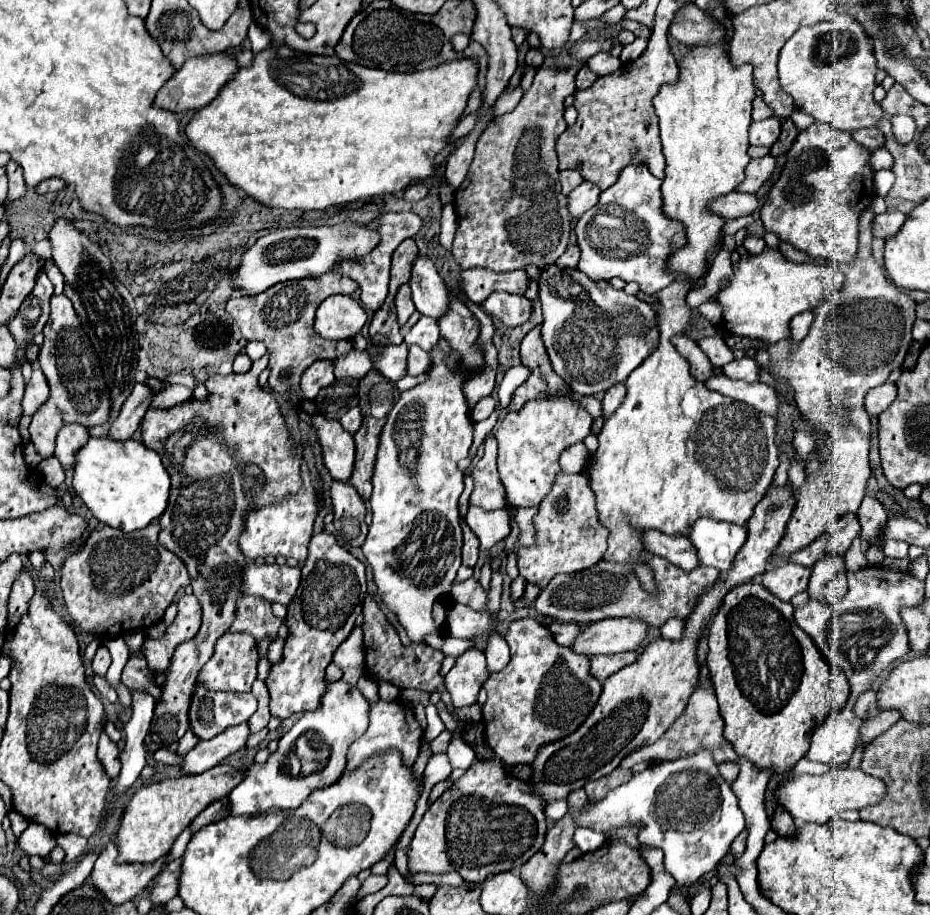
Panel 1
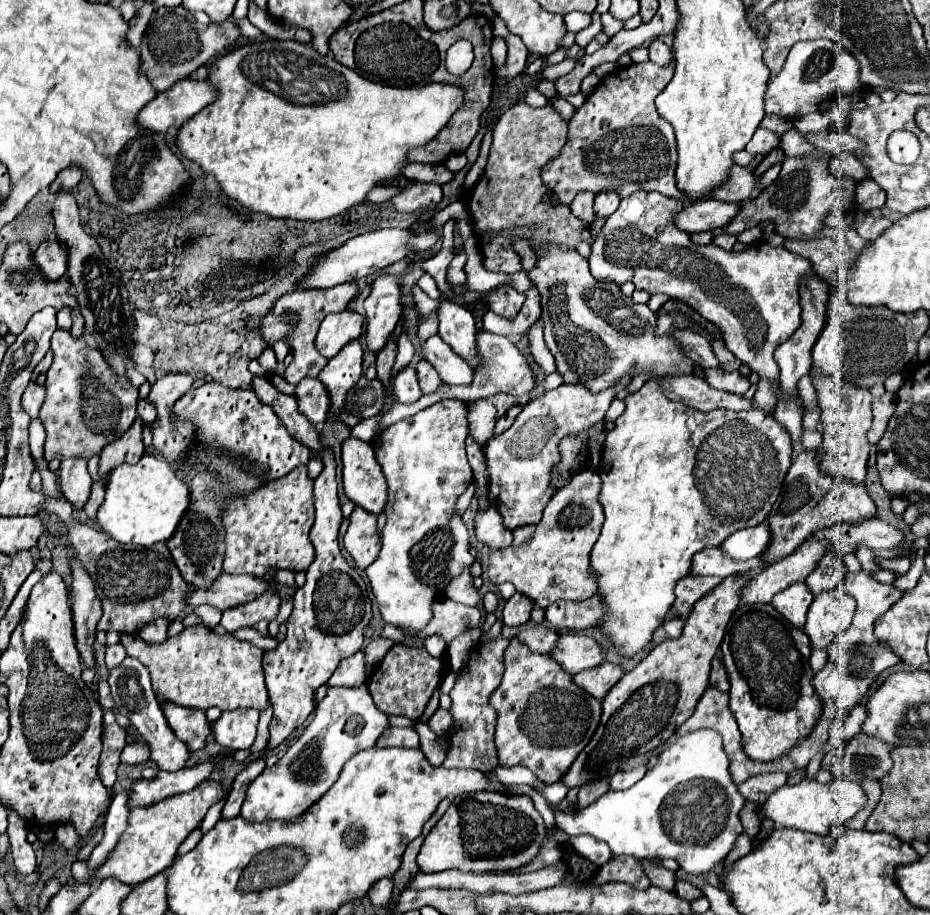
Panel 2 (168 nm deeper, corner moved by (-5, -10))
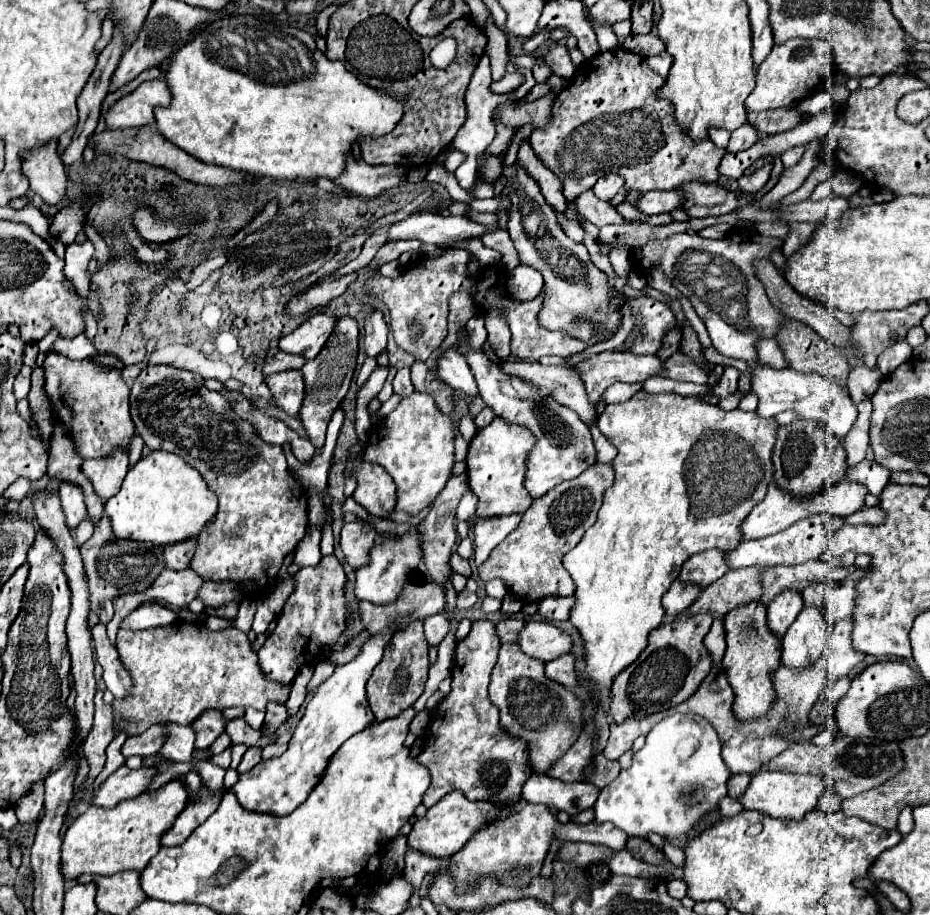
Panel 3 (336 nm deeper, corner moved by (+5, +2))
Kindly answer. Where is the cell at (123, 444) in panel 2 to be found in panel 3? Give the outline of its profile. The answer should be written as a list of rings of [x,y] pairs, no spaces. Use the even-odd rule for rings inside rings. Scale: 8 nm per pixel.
[[[116,447],[100,459],[84,460],[82,471],[92,481],[96,495],[100,499],[110,499],[120,489],[128,471],[128,447]]]

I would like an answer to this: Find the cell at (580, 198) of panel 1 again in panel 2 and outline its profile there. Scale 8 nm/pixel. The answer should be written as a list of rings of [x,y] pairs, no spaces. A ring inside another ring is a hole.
[[[602,191],[596,195],[594,201],[594,211],[598,217],[610,217],[620,203],[620,195],[616,191]]]

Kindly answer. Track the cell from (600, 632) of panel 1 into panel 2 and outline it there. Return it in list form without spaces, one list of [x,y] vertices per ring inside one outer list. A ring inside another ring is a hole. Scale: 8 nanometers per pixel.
[[[562,633],[554,651],[550,651],[548,655],[558,661],[558,665],[570,675],[596,667],[604,661],[604,653],[592,637],[574,633]]]

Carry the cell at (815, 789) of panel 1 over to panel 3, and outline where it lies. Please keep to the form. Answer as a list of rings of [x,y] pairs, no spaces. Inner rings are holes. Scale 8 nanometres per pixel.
[[[760,771],[752,777],[746,793],[738,799],[744,809],[754,809],[758,813],[780,817],[780,819],[804,819],[810,813],[824,791],[830,787],[830,781],[822,779],[822,775],[800,775],[800,773],[782,773],[782,771]]]

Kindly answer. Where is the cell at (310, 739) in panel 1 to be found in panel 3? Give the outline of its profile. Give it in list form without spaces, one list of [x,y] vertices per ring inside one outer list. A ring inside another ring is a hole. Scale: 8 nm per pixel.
[[[388,631],[388,635],[372,635],[354,661],[336,667],[332,677],[316,689],[306,705],[304,717],[292,733],[288,749],[280,757],[262,759],[256,767],[252,767],[252,771],[240,775],[238,783],[232,787],[232,793],[238,797],[238,803],[244,809],[270,815],[292,813],[300,803],[304,803],[308,793],[322,779],[328,759],[338,751],[338,747],[348,737],[370,727],[376,721],[364,687],[368,677],[372,675],[372,669],[382,659],[384,647],[390,641],[392,633],[394,631]]]

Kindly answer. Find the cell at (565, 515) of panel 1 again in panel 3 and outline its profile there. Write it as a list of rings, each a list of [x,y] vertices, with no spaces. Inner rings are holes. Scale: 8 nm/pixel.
[[[594,463],[582,475],[556,485],[546,495],[538,497],[522,515],[520,527],[492,551],[492,555],[478,567],[482,581],[500,577],[508,591],[522,601],[540,601],[550,595],[574,595],[574,583],[562,567],[562,557],[578,545],[584,531],[592,527],[602,507],[602,495],[612,485],[614,473],[610,465]]]

